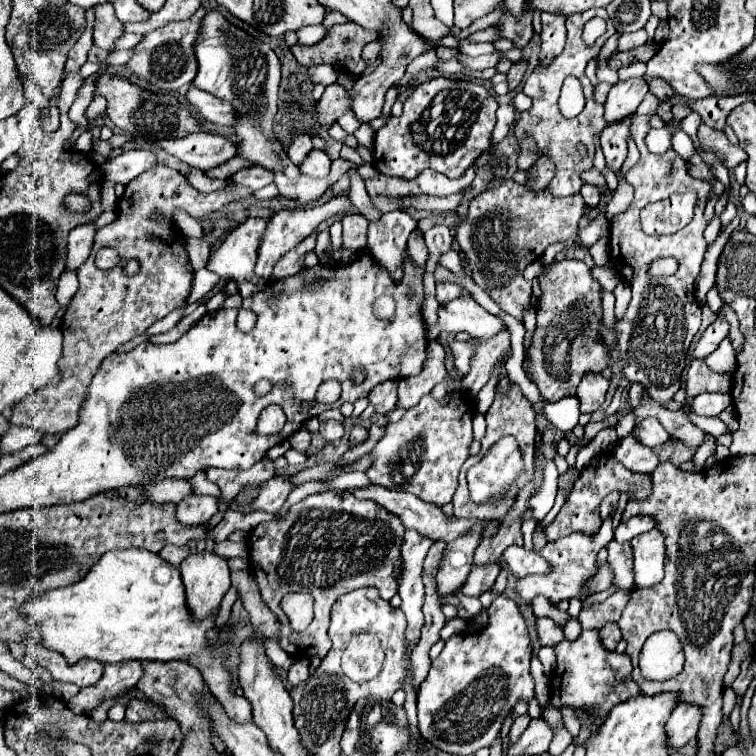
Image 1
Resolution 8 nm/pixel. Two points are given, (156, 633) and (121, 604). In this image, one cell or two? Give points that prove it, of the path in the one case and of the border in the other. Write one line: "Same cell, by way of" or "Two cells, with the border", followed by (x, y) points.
Same cell, by way of (152, 624)

